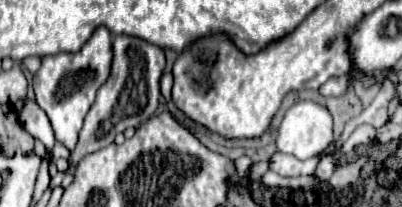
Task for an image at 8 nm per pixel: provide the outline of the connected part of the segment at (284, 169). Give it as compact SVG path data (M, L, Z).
M276 151L270 157L270 171L276 171L280 175L292 175L292 177L294 175L312 175L314 169L316 169L318 159L320 157L312 157L312 159L306 159L306 161L298 161L292 155L286 155L286 153Z

